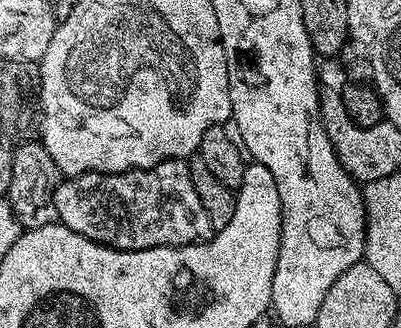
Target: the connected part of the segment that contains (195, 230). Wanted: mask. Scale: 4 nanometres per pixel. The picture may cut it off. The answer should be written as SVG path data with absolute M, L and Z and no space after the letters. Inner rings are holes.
M183 159L163 161L148 169L130 169L124 173L82 173L79 177L60 180L59 186L55 189L55 206L59 216L58 224L69 227L69 231L77 231L77 235L90 241L96 241L98 245L107 245L111 249L120 249L121 251L141 251L142 249L169 247L170 245L194 245L207 241L213 232L209 223L209 215L205 215L205 207L197 195L197 187L193 187L190 164Z

